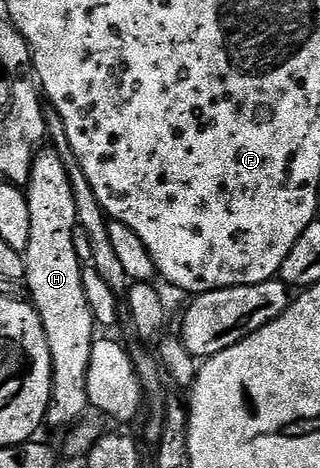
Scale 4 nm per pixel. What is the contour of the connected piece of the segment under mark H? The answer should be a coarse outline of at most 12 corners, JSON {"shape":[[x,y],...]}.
{"shape":[[34,155],[23,283],[53,370],[45,423],[90,410],[95,324],[68,171]]}

